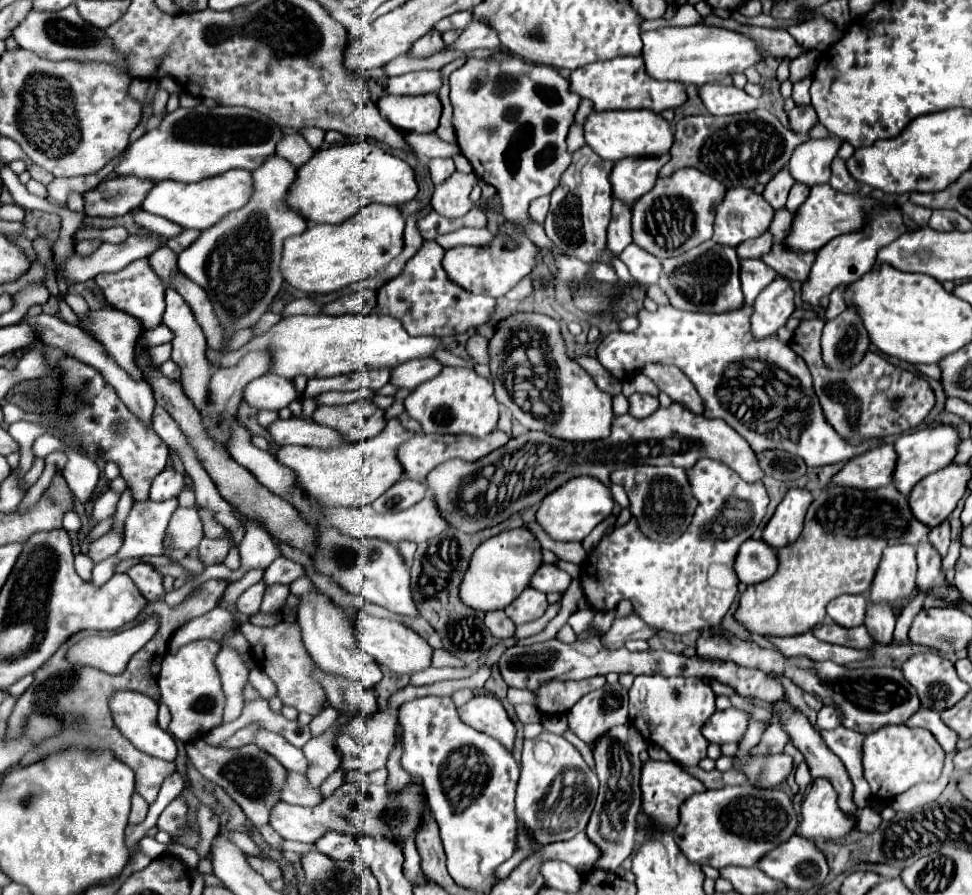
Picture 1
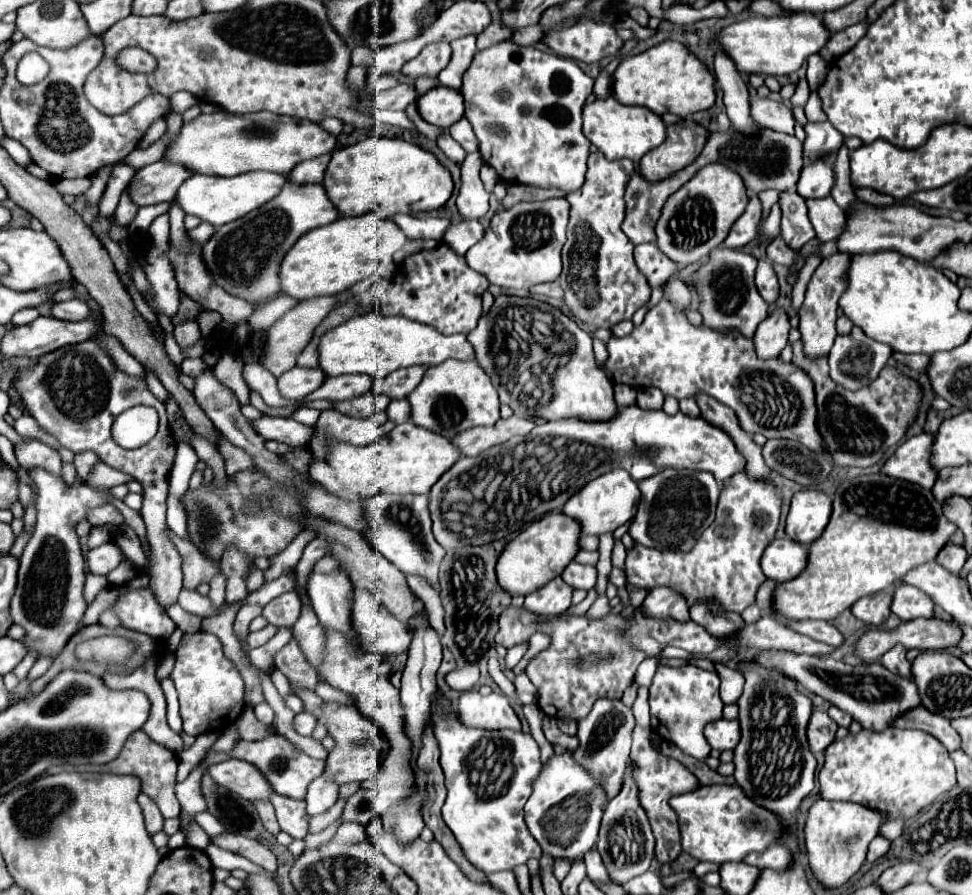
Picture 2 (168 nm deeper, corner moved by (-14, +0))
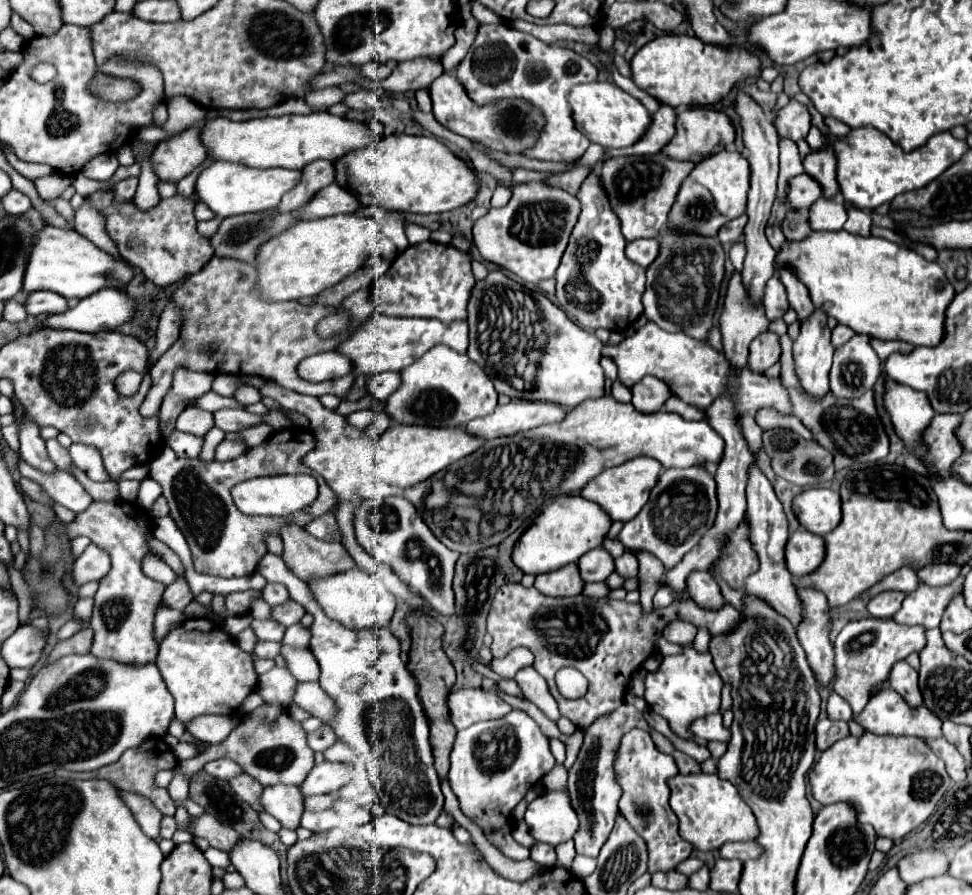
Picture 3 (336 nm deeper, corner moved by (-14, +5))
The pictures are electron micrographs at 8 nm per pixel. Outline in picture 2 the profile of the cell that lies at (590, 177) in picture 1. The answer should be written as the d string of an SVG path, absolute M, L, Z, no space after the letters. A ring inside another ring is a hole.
M600 151L590 153L586 183L580 191L566 195L570 203L570 223L568 241L562 249L564 269L558 279L564 289L564 303L584 323L606 329L624 319L632 319L634 311L650 299L650 285L632 257L634 245L620 229L626 213L624 193L630 173L634 173L632 161L608 161Z

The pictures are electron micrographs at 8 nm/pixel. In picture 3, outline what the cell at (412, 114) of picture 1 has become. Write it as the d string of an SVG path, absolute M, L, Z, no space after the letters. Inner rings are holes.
M442 74L432 82L430 98L432 114L444 128L466 136L470 142L480 142L484 148L494 152L522 154L526 148L534 146L534 140L538 140L544 124L542 112L538 112L532 104L526 104L526 100L498 100L496 104L486 106L474 104L468 98L462 82L452 74Z

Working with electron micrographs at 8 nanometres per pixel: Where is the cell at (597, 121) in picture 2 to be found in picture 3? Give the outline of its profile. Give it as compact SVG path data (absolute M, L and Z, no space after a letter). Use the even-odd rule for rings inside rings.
M590 82L576 84L568 96L572 108L574 126L594 144L604 148L626 148L642 138L650 124L650 112L628 92L618 88L614 82Z

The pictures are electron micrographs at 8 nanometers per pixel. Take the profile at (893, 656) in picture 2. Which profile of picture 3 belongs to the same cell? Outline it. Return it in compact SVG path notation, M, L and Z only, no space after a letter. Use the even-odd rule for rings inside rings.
M904 660L894 664L888 682L900 696L904 696L904 700L910 706L916 708L922 704L922 694L918 688L918 672L912 666L908 666Z

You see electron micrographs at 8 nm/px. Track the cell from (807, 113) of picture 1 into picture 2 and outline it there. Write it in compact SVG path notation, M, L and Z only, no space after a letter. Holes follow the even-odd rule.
M828 121L822 123L806 123L806 141L804 141L804 157L808 161L820 159L824 153L836 153L844 143L842 133L838 133Z

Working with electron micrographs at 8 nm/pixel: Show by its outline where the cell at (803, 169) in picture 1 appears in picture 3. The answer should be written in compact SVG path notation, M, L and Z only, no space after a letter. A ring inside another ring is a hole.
M806 174L794 176L788 180L788 192L784 198L784 204L788 208L810 208L814 200L822 196L822 188L818 188L818 182L812 180Z

